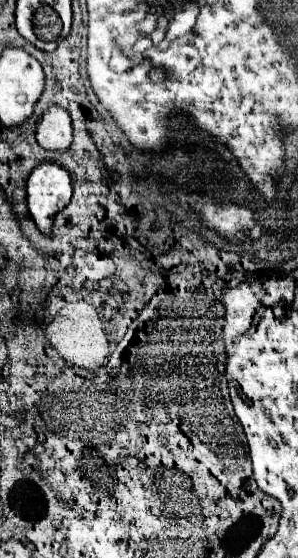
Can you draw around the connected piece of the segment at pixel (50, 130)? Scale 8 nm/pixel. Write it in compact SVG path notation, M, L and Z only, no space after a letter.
M52 105L38 121L36 139L46 151L68 151L72 145L70 117L58 105Z

